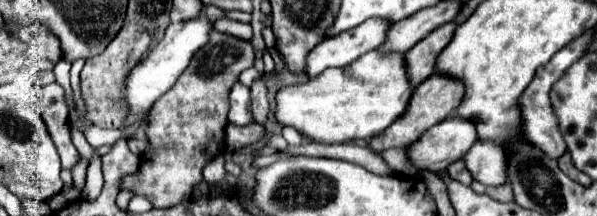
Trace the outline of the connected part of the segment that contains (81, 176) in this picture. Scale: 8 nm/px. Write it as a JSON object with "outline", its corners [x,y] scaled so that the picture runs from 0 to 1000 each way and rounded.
{"outline":[[[134,731],[134,769],[127,769],[127,787],[121,787],[121,824],[124,824],[124,870],[127,880],[137,880],[141,870],[141,843],[144,843],[144,741]]]}

